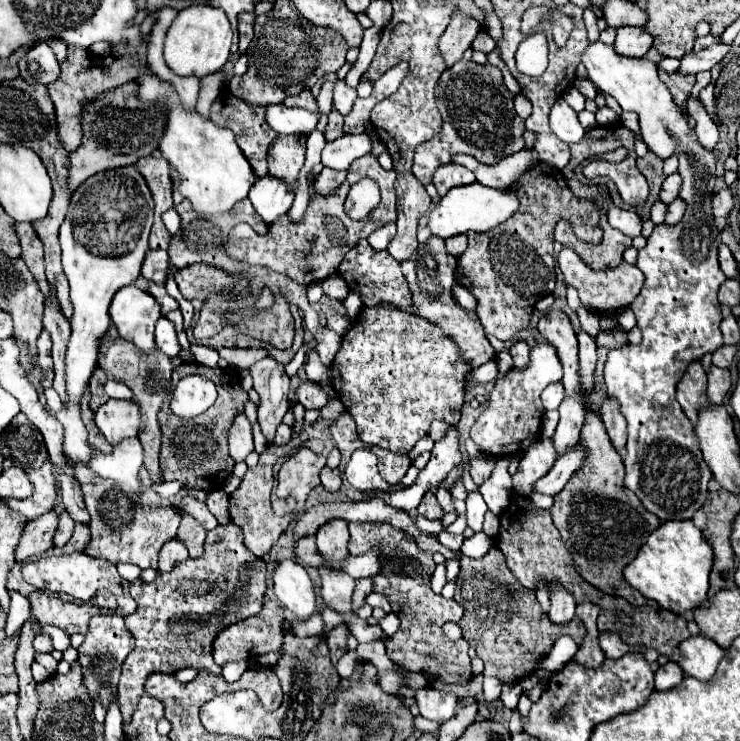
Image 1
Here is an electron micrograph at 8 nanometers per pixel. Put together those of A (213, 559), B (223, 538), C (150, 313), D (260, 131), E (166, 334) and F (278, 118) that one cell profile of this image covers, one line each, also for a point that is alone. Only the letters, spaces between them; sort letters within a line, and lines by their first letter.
A B
C
D
E
F

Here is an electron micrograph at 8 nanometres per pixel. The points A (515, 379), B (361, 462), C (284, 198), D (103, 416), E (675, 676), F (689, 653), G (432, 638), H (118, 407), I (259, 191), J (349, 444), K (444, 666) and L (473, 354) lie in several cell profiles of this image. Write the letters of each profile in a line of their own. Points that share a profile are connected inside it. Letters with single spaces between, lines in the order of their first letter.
A
B
C I
D H
E
F
G K
J
L

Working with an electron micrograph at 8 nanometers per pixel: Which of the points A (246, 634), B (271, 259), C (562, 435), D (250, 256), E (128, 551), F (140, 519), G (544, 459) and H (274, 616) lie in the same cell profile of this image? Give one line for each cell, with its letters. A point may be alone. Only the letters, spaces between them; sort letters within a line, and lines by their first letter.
A H
B D
C
E F
G

